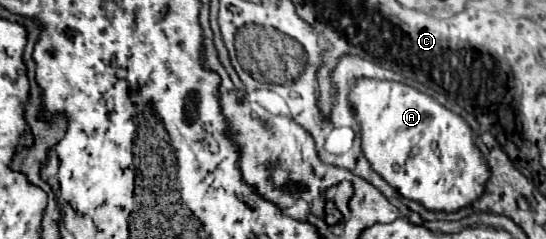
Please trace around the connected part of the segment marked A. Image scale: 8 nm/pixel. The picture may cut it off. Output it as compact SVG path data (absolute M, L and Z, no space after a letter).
M359 78L349 88L349 106L355 110L355 118L361 126L361 152L365 154L371 168L403 198L417 200L427 210L455 212L483 194L489 168L473 142L471 128L459 114L447 110L429 94L393 80Z

